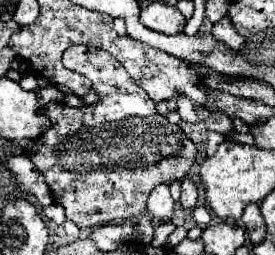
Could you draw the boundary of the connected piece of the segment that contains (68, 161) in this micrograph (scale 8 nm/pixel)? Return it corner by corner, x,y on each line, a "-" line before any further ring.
77,44
65,50
63,58
65,68
75,70
93,82
93,90
99,94
99,102
85,108
71,108
63,102
47,104
51,128
27,148
27,154
37,170
45,176
45,182
53,192
53,200
65,208
67,220
75,222
77,228
87,230
101,224
117,224
119,220
133,220
143,212
147,192
159,184
169,186
189,174
197,156
197,148
177,124
171,124
167,118
157,114
155,104
145,94
145,90
141,90
131,80
127,70
115,58
111,58
111,54
93,46

